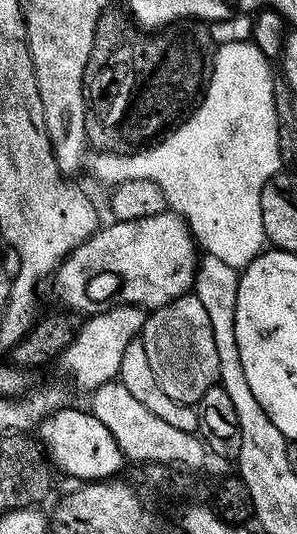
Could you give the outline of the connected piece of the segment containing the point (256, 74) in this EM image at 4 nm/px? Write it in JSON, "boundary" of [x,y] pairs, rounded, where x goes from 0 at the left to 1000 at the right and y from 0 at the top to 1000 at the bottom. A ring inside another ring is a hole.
{"boundary":[[[845,73],[781,75],[771,82],[754,82],[724,92],[721,97],[721,129],[727,142],[714,152],[714,172],[700,176],[697,193],[677,202],[670,215],[657,217],[657,225],[630,232],[616,243],[616,251],[566,262],[566,268],[542,277],[529,277],[508,290],[478,285],[441,285],[438,290],[397,290],[391,287],[320,287],[296,303],[296,318],[316,326],[320,333],[360,348],[387,348],[414,339],[444,337],[512,337],[539,354],[545,363],[566,375],[566,390],[596,397],[633,416],[633,427],[646,433],[646,440],[670,463],[684,466],[697,478],[721,483],[747,483],[747,491],[761,491],[761,498],[815,506],[838,494],[855,481],[892,470],[896,451],[889,448],[889,425],[882,423],[882,386],[875,384],[875,365],[882,356],[909,341],[909,333],[933,320],[946,320],[943,275],[936,273],[936,221],[929,219],[929,178],[923,176],[923,140],[916,142],[919,122],[909,112],[889,105],[872,86],[855,82]],[[875,292],[889,292],[889,322],[875,322]]]}

